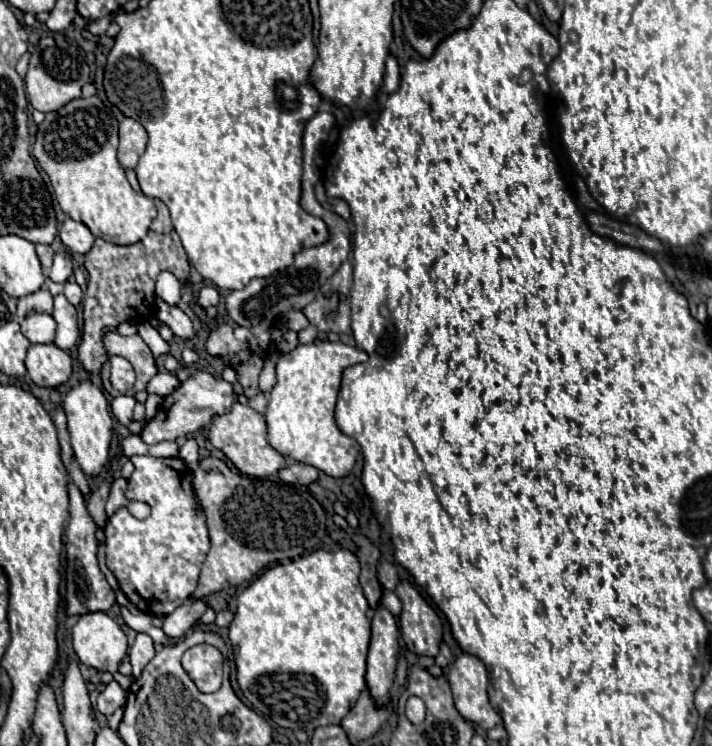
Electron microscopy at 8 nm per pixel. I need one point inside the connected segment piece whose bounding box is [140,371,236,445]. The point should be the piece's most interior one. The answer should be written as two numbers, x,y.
200,398

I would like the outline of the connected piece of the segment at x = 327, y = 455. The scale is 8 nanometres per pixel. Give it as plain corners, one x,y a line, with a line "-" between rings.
316,341
308,345
298,345
294,351
282,355
276,365
278,381
270,391
266,407
268,443
284,457
314,465
326,475
348,475
362,451
356,439
344,435
338,429
334,421
334,407
344,369
364,363
366,359
368,355
364,351
344,345
342,341

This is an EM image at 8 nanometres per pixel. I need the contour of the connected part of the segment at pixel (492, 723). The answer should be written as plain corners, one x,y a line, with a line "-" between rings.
462,653
450,667
448,681
454,693
456,709
472,723
482,729
492,729
502,723
502,717
492,709
486,687
488,687
488,671
484,663
470,655

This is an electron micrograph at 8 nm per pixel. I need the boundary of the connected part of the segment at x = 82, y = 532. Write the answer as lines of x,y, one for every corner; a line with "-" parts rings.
70,483
68,485
68,495
70,495
70,521
66,527
66,615
86,615
86,613
108,613
114,605
114,591
108,585
104,573
98,567
96,559
96,523
86,507
86,501
80,493
80,489

